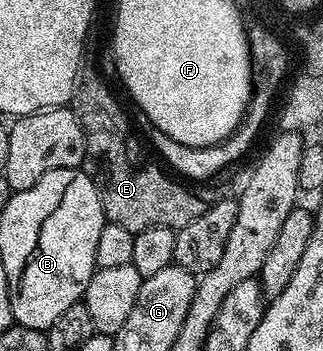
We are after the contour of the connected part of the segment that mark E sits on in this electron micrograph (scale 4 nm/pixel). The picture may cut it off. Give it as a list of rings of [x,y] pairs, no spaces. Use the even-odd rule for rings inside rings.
[[[81,71],[76,81],[74,111],[84,131],[82,168],[96,184],[107,223],[126,226],[133,234],[154,226],[179,230],[204,213],[205,201],[183,188],[188,186],[169,175],[159,163],[147,164],[132,149],[136,140],[128,129],[128,120],[98,73]]]

